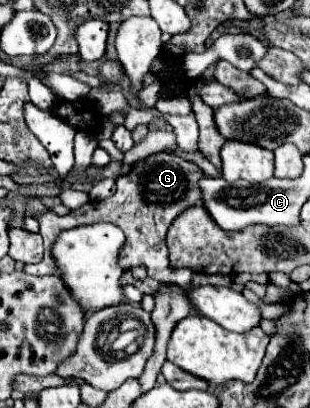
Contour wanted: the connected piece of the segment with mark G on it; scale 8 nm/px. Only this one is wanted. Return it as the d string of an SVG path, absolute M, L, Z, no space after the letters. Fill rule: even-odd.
M172 151L152 153L150 157L138 161L130 173L120 175L116 179L116 193L110 195L108 199L90 201L86 207L70 211L64 216L54 215L52 211L40 215L38 223L40 223L40 235L44 239L44 249L52 251L52 243L64 229L74 229L80 225L94 225L94 223L114 223L126 235L126 241L118 255L118 263L124 265L124 269L144 265L152 279L160 283L176 283L182 288L187 288L194 272L188 268L177 271L170 269L164 237L170 223L182 211L202 201L202 189L198 185L200 179L204 179L204 171L196 163L182 159Z

